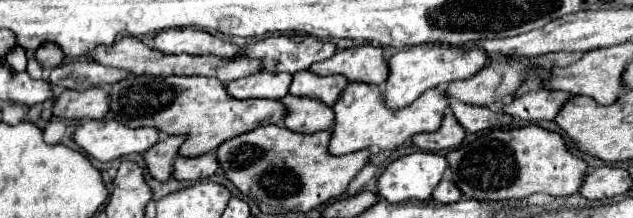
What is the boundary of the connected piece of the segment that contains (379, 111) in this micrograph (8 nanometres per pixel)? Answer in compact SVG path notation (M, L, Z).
M348 83L342 97L336 101L336 123L330 141L332 155L346 155L360 149L380 147L380 149L394 149L402 145L408 137L416 133L436 131L442 125L442 113L450 105L446 91L442 89L428 89L422 97L418 97L412 105L402 109L390 109L384 103L384 95L380 87L366 85L366 83Z

